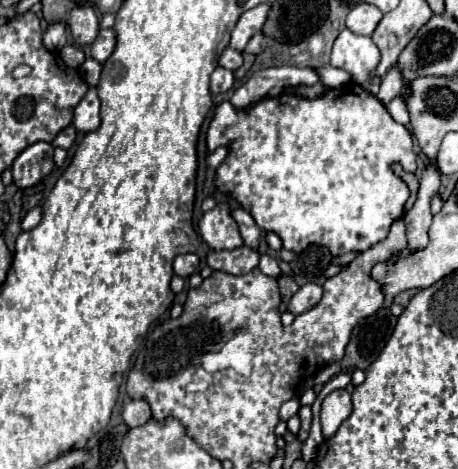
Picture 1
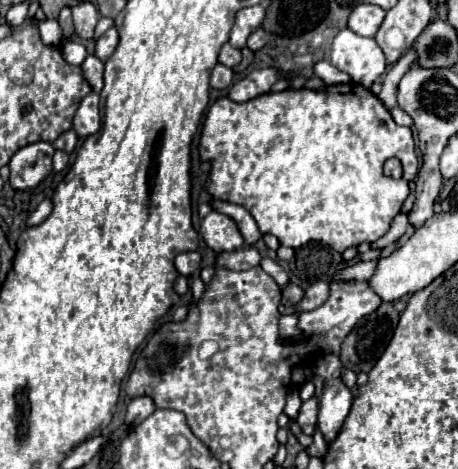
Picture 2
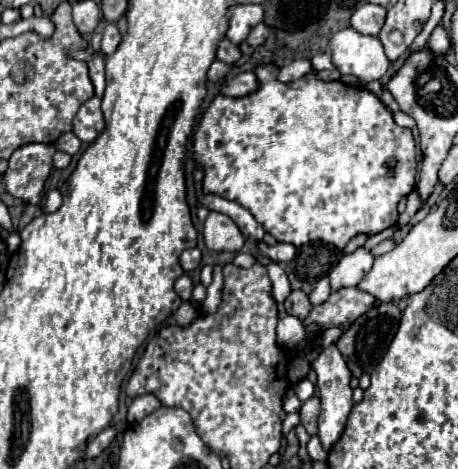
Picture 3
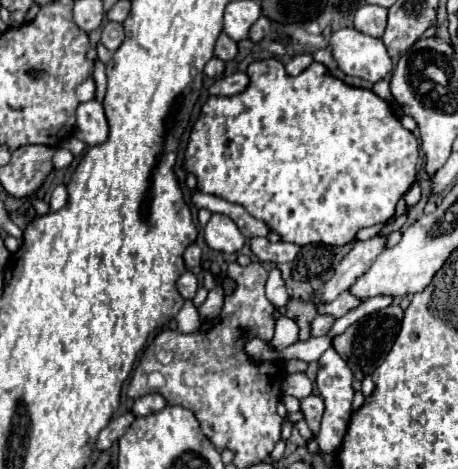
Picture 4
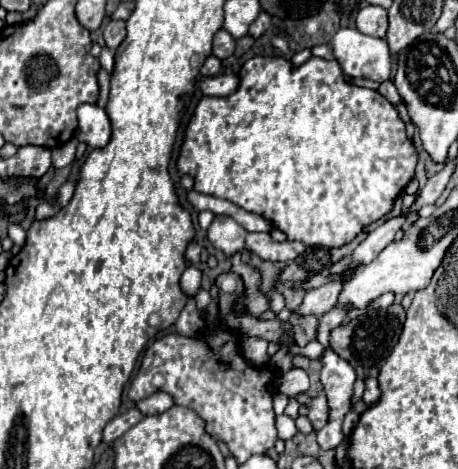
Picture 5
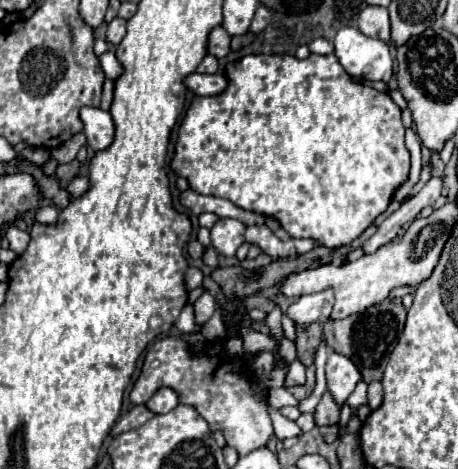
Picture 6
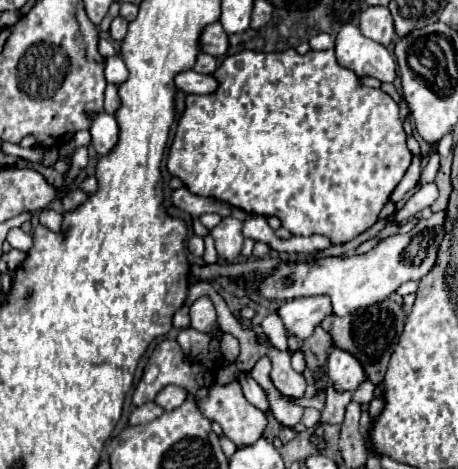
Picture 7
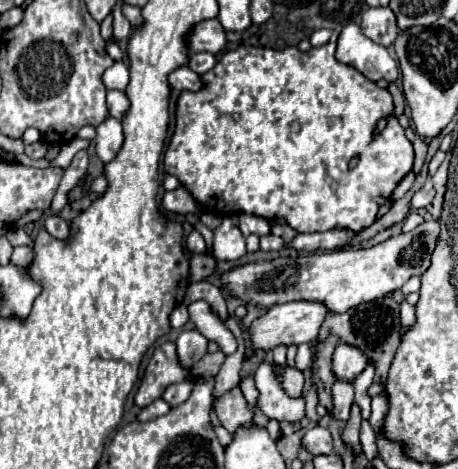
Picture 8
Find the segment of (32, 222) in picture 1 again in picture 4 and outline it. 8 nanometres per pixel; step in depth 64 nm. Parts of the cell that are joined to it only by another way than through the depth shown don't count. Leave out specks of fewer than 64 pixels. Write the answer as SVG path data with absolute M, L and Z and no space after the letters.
M60 184L60 186L56 186L56 188L54 188L54 192L52 192L50 208L56 212L56 210L60 210L66 202L68 202L68 190L66 190L66 186L64 186L64 184Z

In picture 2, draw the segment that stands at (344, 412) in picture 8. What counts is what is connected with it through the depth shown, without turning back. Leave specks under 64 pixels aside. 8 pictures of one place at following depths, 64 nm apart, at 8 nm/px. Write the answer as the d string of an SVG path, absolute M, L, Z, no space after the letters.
M314 396L314 398L310 398L310 400L306 400L302 404L300 414L296 418L296 422L298 422L298 426L302 428L304 434L308 434L308 436L314 434L314 430L316 430L316 416L318 416L318 398Z

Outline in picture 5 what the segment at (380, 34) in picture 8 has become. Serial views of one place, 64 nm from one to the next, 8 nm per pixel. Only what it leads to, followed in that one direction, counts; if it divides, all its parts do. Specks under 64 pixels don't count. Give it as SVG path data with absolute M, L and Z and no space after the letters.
M366 6L358 12L356 18L356 28L362 34L376 36L376 38L386 38L388 32L388 12L380 6Z

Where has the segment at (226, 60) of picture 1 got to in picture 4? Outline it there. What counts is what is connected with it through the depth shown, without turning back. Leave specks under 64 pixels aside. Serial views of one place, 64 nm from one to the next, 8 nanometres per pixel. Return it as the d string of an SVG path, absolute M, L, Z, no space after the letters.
M220 34L216 40L216 48L214 48L214 56L220 60L232 60L236 56L236 42L228 36L228 34Z

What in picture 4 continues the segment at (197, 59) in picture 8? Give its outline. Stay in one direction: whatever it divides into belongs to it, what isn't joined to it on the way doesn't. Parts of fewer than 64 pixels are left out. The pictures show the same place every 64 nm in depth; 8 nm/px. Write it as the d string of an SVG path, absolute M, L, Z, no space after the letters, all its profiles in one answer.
M212 58L204 68L204 74L208 78L218 78L218 76L222 76L222 72L224 72L224 62L220 58Z

